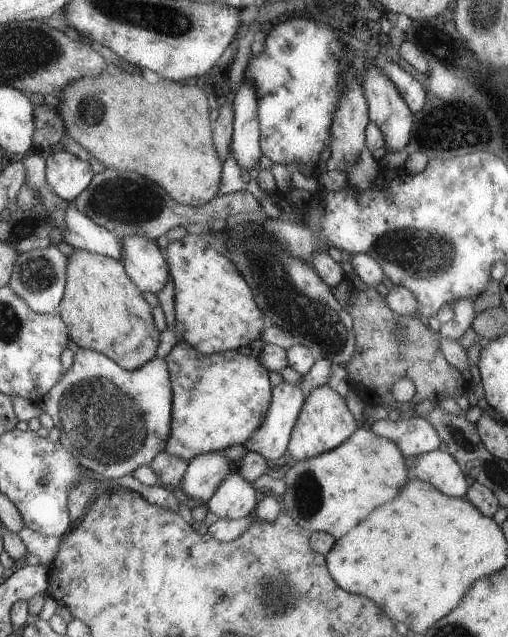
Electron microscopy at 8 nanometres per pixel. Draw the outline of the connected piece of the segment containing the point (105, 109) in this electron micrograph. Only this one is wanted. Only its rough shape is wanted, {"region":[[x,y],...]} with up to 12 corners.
{"region":[[123,70],[58,94],[105,168],[178,203],[217,195],[222,161],[196,85]]}

